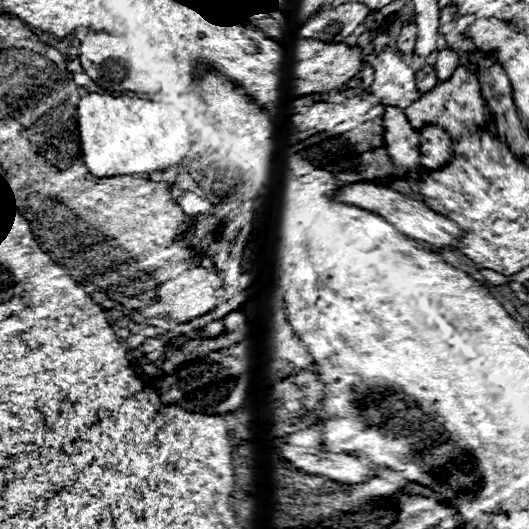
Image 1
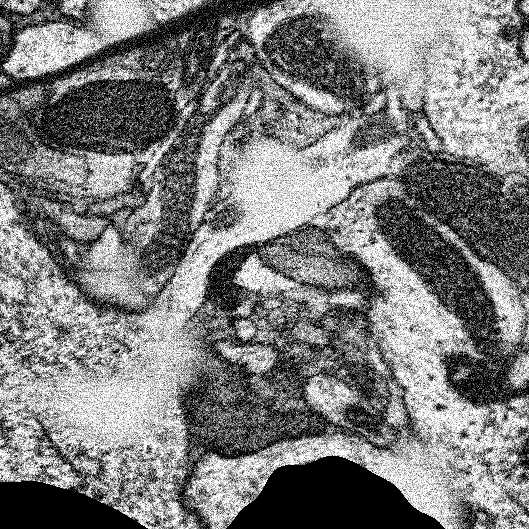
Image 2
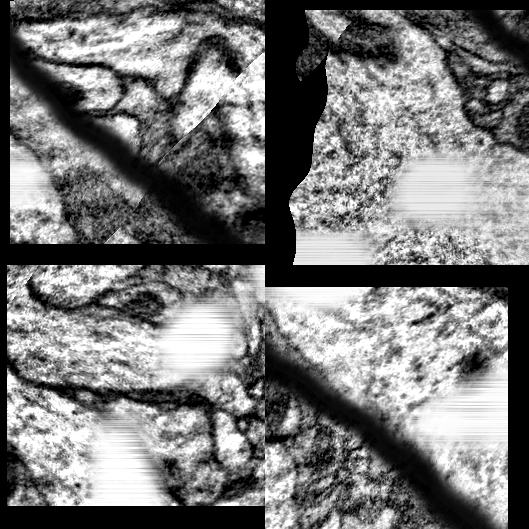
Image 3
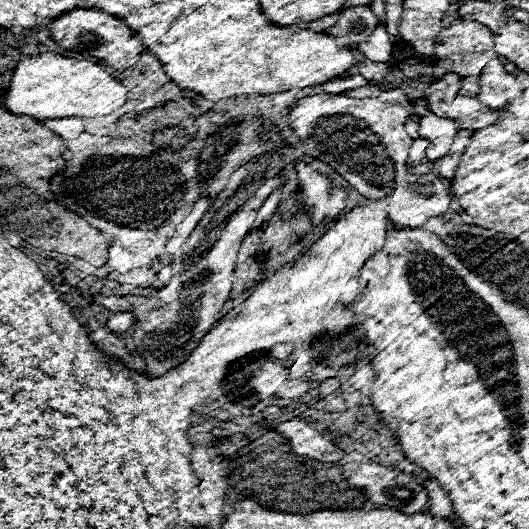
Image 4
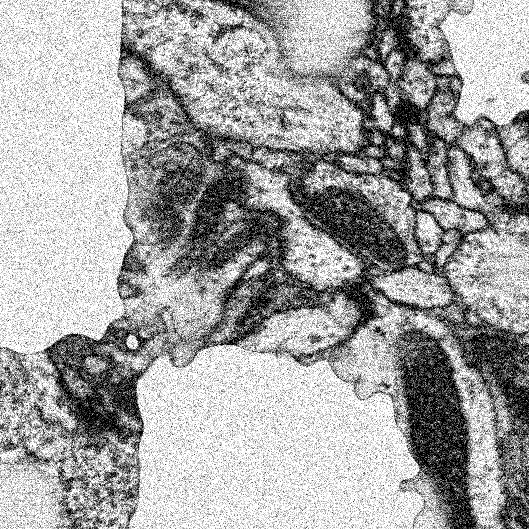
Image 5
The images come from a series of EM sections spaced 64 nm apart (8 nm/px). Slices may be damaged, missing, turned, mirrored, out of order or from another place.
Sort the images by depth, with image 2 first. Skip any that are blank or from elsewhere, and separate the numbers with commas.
2, 4, 5, 1, 3

